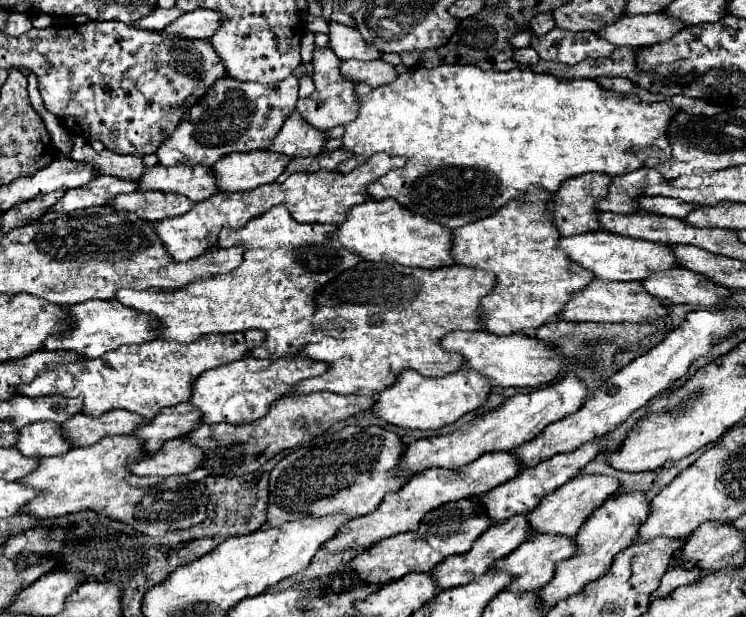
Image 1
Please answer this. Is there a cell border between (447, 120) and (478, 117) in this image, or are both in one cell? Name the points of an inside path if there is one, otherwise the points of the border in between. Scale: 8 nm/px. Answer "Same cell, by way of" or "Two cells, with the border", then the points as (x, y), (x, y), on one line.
Same cell, by way of (456, 123), (465, 105)

